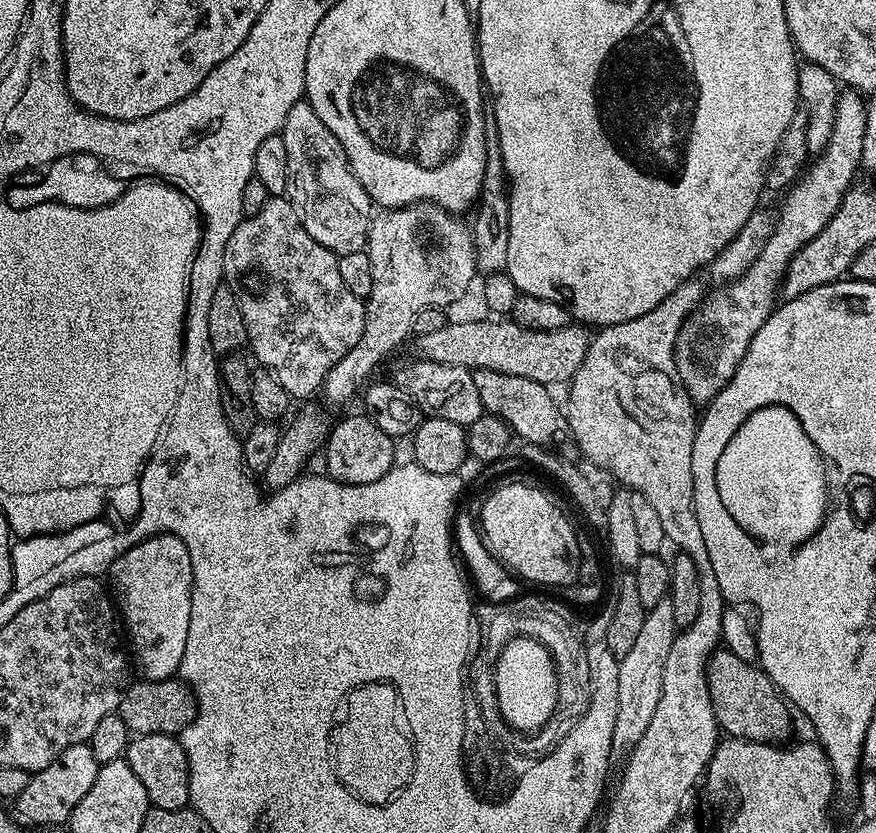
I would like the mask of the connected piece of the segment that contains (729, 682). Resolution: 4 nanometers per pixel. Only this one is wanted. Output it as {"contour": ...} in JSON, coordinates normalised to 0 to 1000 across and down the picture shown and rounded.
{"contour":[[[828,778],[817,779],[808,791],[807,827],[818,873],[830,885],[885,894],[901,887],[903,851],[862,796],[841,790]]]}

